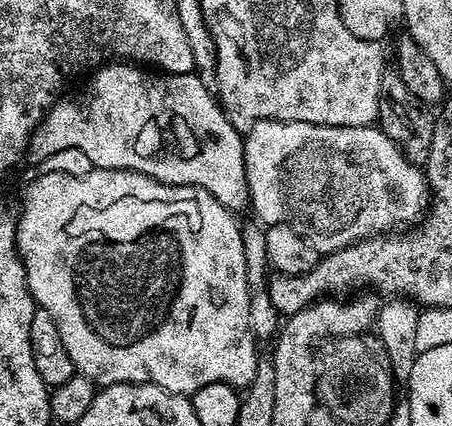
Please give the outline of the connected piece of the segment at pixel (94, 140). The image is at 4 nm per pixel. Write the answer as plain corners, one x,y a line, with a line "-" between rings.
111,60
97,67
89,75
89,78
91,77
90,83
87,84
86,91
83,94
78,94
75,98
63,97
61,100
55,101
54,105
46,111
46,114
42,117
42,122
30,135
28,158
31,158
35,164
41,164
46,158
60,152
61,149
78,148
88,156
94,168
100,170
135,170
148,175
149,178
156,179
157,182
172,184
173,186
203,186
209,194
216,196
216,200
220,200
220,204
227,206
230,211
239,212
238,210
242,209
245,211
248,206
248,195
246,193
246,173
244,172
243,135
240,130
238,134
237,128
226,119
227,111
220,105
217,97
212,93
211,87
204,85
198,78
197,73
194,72
189,74
146,72
150,74
142,74
142,70
141,65
131,64
126,60

